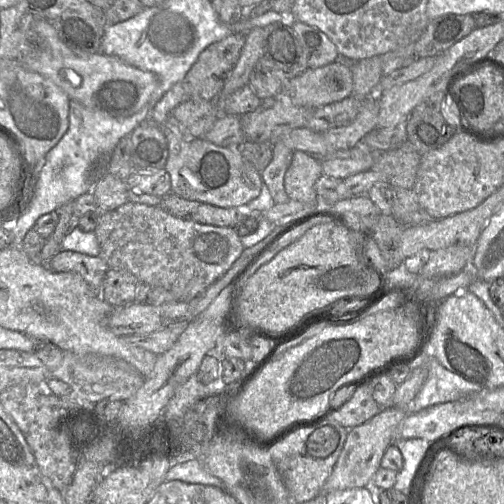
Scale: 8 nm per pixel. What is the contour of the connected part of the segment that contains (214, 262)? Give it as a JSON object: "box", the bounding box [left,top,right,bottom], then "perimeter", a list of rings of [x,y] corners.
{"box":[94,201,244,303],"perimeter":[[[129,201],[114,210],[99,212],[94,233],[100,248],[99,255],[109,268],[127,270],[140,282],[151,287],[163,287],[171,291],[176,300],[187,303],[225,274],[244,250],[233,227],[201,224],[173,216],[159,205]]]}

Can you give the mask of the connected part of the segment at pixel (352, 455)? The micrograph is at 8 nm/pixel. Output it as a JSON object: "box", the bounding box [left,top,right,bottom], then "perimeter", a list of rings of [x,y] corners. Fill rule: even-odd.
{"box":[320,406,407,494],"perimeter":[[[394,406],[381,407],[381,410],[365,423],[347,429],[342,451],[320,494],[369,486],[373,475],[381,467],[381,460],[387,447],[396,440],[396,428],[407,415],[405,409]]]}

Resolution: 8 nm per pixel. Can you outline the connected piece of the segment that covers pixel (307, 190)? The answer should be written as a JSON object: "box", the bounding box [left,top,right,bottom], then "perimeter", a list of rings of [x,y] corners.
{"box":[284,150,323,203],"perimeter":[[[295,150],[284,177],[284,188],[289,198],[302,203],[317,202],[315,182],[323,175],[319,161],[309,154]]]}

